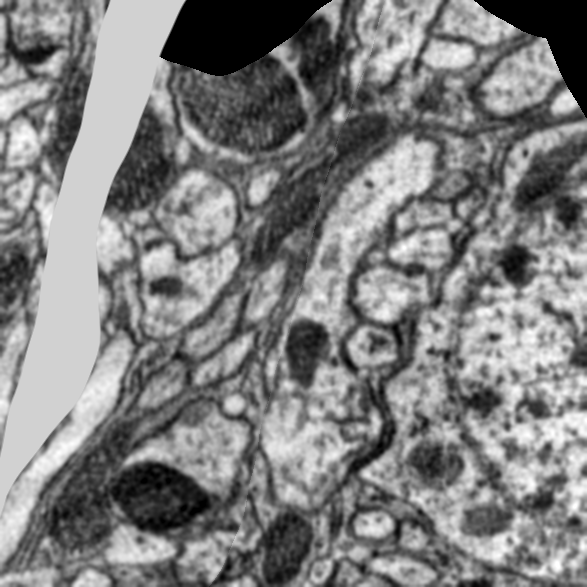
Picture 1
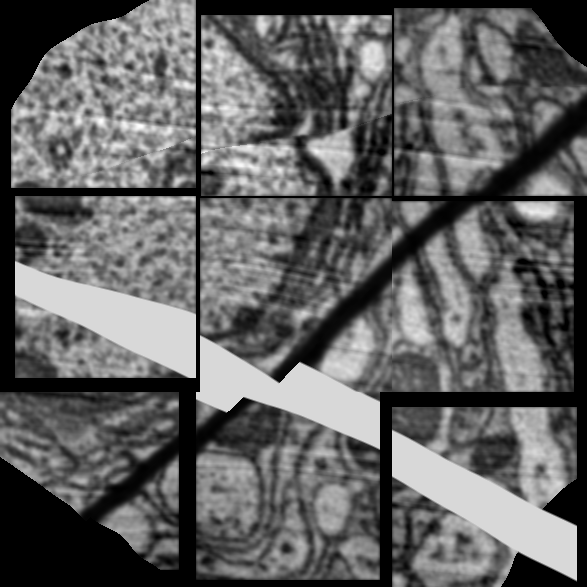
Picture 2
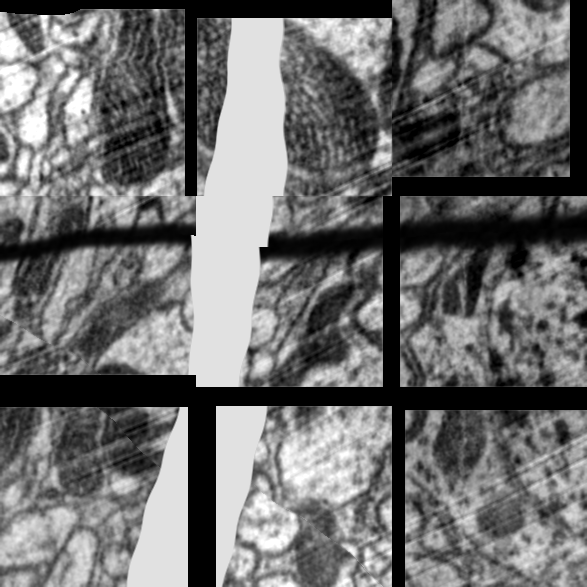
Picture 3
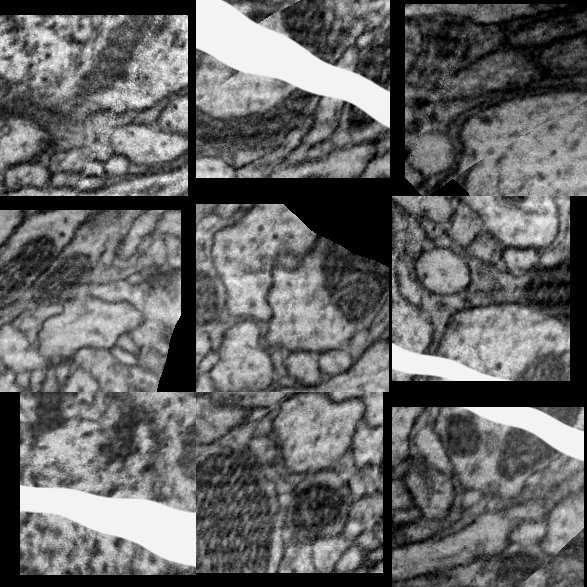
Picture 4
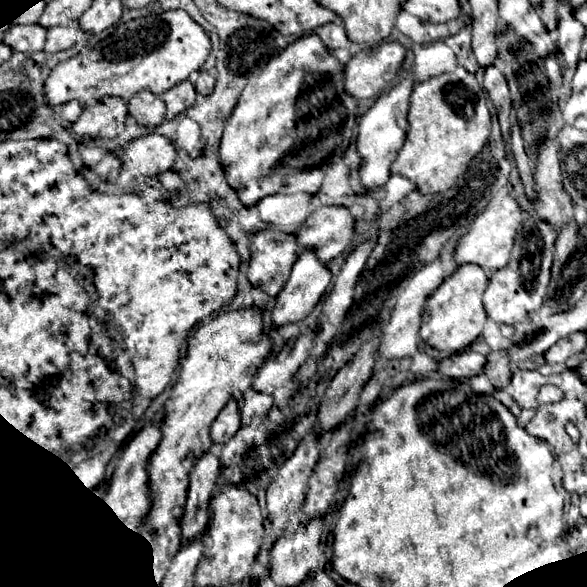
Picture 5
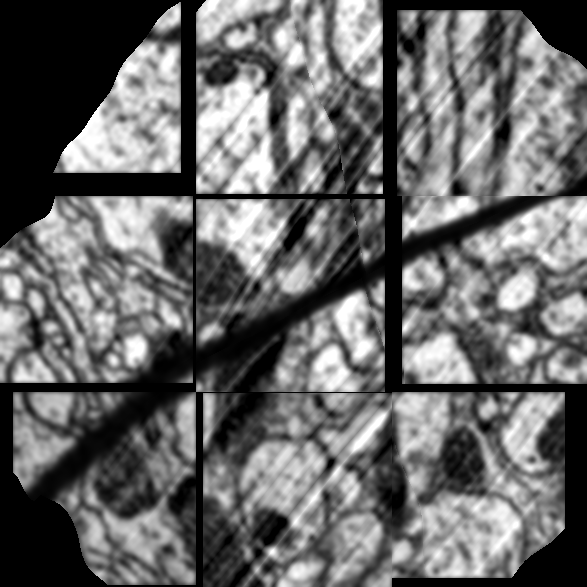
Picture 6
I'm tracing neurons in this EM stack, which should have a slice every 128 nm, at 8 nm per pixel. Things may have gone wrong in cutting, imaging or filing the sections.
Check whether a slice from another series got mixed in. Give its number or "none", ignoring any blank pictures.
2

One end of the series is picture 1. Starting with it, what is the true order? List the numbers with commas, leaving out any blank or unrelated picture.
1, 3, 4, 5, 6

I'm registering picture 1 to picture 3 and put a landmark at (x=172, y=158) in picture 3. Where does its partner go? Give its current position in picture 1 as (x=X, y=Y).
(x=187, y=182)

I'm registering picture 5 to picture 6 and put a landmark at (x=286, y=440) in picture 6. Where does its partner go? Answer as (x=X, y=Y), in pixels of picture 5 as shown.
(x=426, y=177)

